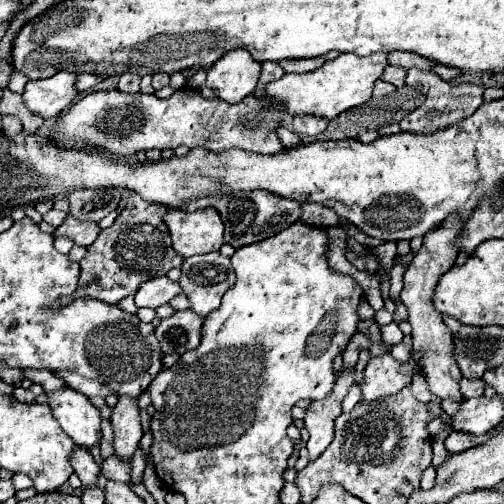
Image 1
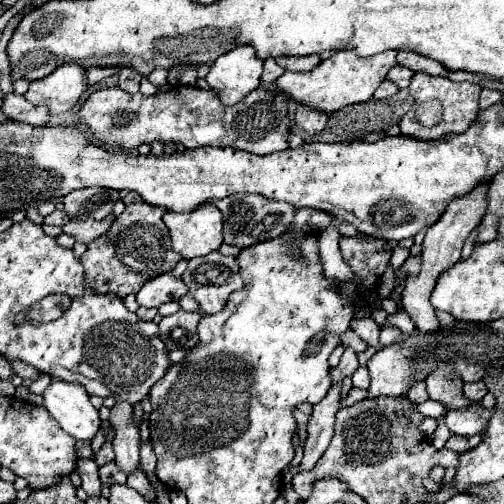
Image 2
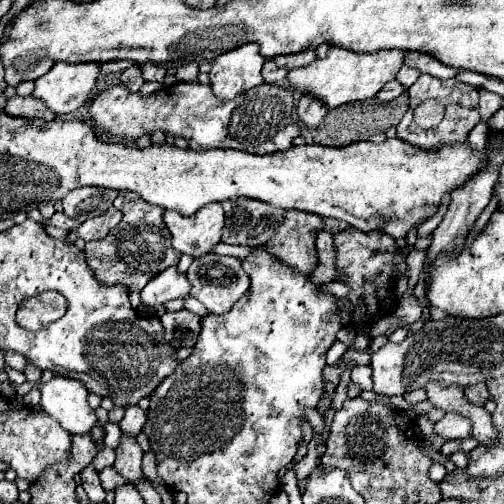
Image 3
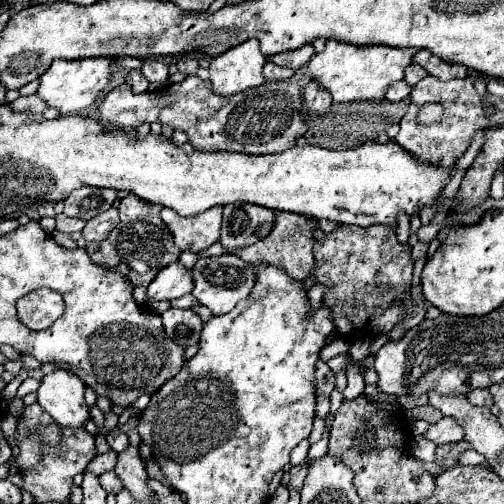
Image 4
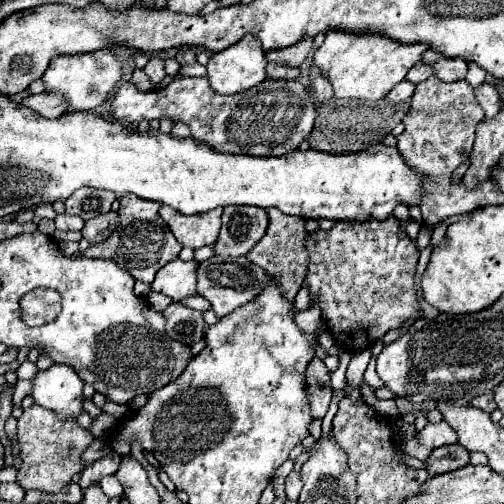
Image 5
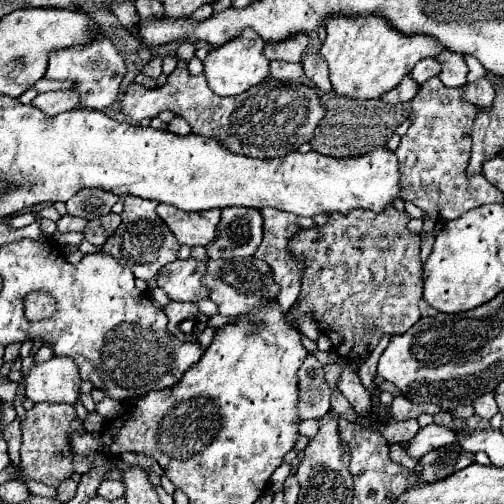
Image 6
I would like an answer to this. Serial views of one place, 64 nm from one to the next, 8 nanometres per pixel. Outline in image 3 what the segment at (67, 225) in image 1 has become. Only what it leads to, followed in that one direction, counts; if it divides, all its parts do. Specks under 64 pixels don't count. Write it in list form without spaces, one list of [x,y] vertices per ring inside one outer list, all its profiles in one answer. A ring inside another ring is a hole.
[[[110,208],[108,212],[104,212],[104,216],[86,220],[86,222],[82,222],[78,228],[74,228],[72,232],[76,232],[78,238],[82,238],[82,240],[86,240],[86,242],[88,242],[88,240],[98,240],[98,238],[106,236],[106,234],[120,222],[120,216],[122,216],[120,210]]]

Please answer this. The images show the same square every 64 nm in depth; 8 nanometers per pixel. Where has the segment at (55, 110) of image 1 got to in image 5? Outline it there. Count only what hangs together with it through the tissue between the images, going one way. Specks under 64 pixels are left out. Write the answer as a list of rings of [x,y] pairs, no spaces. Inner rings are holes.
[[[112,50],[90,52],[84,56],[56,56],[52,58],[48,70],[42,76],[42,82],[46,84],[44,92],[62,96],[68,102],[68,112],[94,110],[108,98],[118,80],[120,80],[120,62],[112,54]]]

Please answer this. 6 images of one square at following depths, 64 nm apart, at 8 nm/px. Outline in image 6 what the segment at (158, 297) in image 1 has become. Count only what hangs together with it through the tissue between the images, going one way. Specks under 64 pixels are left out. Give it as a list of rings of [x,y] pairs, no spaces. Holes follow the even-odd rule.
[[[194,258],[174,260],[158,272],[158,288],[162,288],[170,300],[198,302],[208,296],[208,290],[200,284],[204,274],[204,262]]]

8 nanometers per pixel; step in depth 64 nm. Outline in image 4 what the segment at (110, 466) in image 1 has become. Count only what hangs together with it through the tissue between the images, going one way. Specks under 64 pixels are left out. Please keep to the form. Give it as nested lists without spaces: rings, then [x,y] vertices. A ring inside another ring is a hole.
[[[114,470],[104,472],[104,474],[100,476],[100,484],[102,484],[102,488],[104,488],[106,492],[112,492],[112,494],[122,490],[122,482],[118,480],[118,476],[116,476],[116,472],[114,472]]]

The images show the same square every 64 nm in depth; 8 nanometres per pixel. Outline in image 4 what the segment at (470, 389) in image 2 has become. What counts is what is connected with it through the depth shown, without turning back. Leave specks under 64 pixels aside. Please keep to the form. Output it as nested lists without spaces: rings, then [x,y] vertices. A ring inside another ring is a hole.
[[[474,388],[472,392],[468,392],[468,402],[474,406],[492,406],[492,396],[488,388]]]

